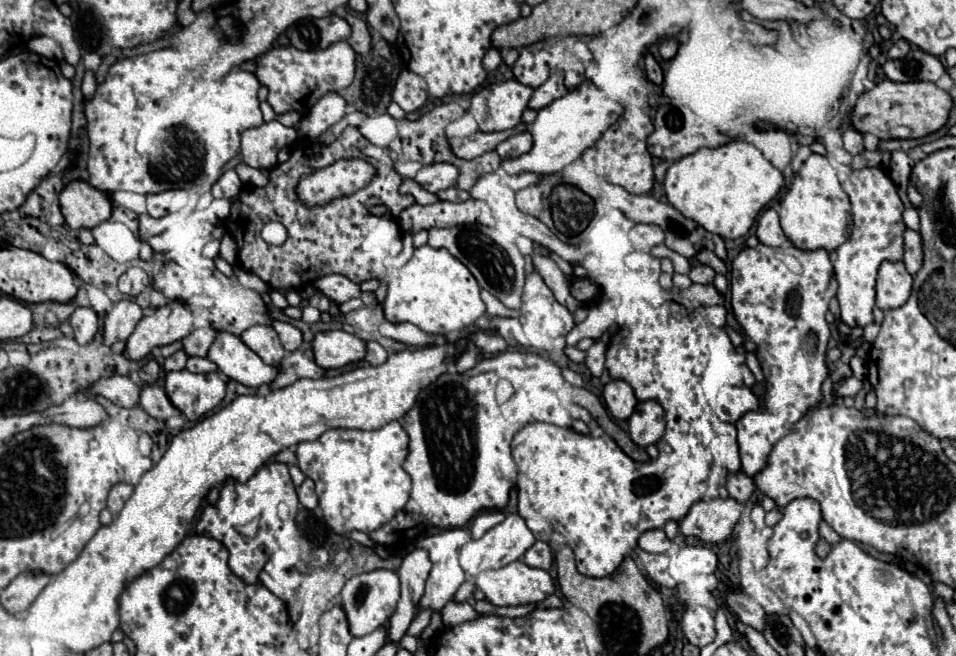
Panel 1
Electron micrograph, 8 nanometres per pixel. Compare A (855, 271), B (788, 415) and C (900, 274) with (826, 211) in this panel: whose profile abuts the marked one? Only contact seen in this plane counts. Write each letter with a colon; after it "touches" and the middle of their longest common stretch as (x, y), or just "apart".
A: touches (850, 215)
B: touches (808, 251)
C: apart

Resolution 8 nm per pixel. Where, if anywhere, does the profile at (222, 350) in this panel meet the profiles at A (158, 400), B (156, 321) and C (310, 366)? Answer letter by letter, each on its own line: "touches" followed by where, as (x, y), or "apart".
A: apart
B: apart
C: touches (275, 376)

